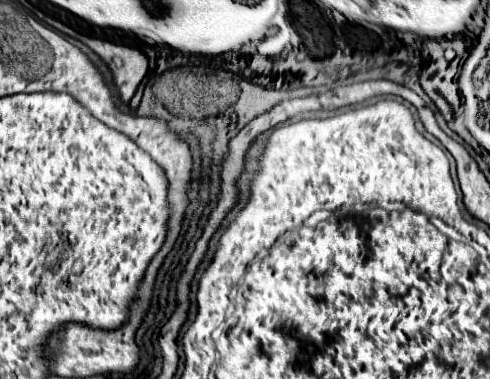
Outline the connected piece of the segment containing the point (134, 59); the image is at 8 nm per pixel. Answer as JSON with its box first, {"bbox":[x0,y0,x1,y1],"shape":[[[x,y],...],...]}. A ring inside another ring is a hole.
{"bbox":[86,35,148,101],"shape":[[[86,35],[86,45],[92,51],[96,51],[106,61],[106,65],[112,69],[114,83],[120,89],[122,101],[130,101],[132,95],[136,93],[140,81],[148,73],[146,53],[136,49],[136,47],[116,45],[112,41],[96,39],[90,35]]]}

